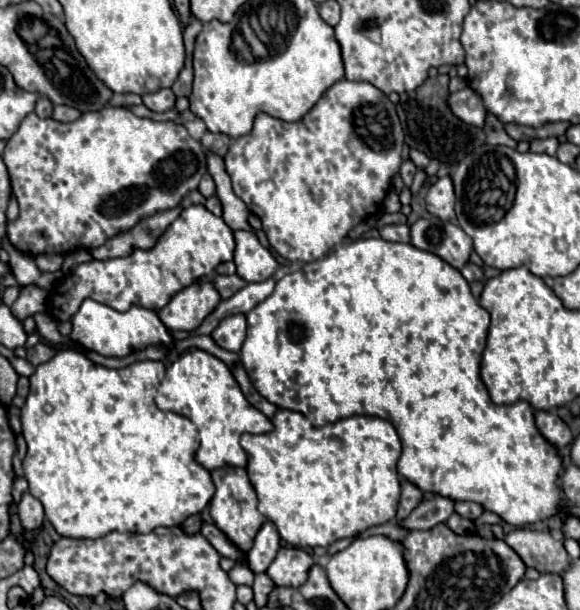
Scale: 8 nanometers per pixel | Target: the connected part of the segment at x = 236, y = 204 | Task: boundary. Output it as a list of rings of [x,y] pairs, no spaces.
[[[208,153],[208,173],[216,183],[216,197],[222,201],[224,207],[224,221],[230,229],[250,229],[248,225],[248,207],[236,193],[232,191],[230,177],[224,169],[224,159],[216,153]]]

